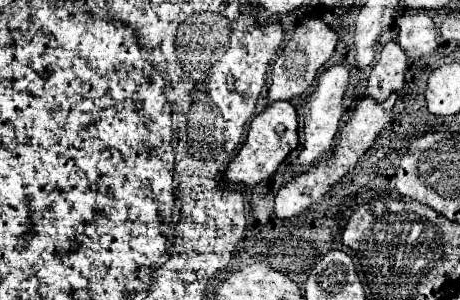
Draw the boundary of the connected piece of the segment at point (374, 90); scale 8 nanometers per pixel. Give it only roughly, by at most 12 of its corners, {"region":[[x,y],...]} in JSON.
{"region":[[395,41],[379,53],[367,81],[383,103],[403,87],[407,55]]}

